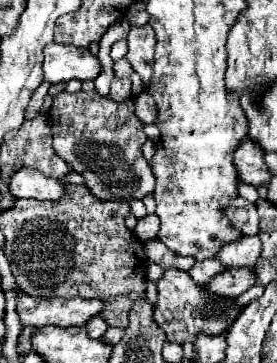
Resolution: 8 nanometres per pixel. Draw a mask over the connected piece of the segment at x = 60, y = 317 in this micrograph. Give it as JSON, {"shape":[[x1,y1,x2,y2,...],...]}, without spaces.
{"shape":[[17,291,17,313,23,325,31,327,81,327,103,311,97,299,33,299]]}

